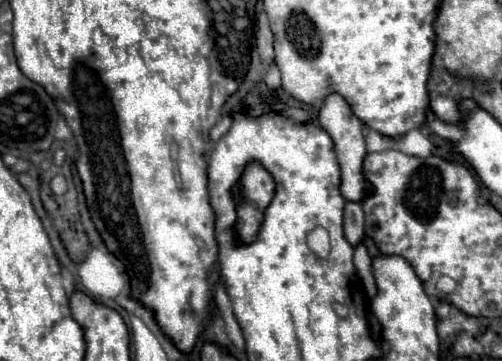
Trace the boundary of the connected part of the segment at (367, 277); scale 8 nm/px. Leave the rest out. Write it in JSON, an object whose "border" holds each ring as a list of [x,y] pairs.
{"border":[[[360,242],[360,244],[356,246],[354,266],[356,266],[358,276],[362,278],[362,282],[364,282],[364,286],[366,286],[368,296],[374,298],[374,296],[376,296],[376,284],[374,284],[374,274],[372,274],[372,258],[370,258],[364,242]]]}

